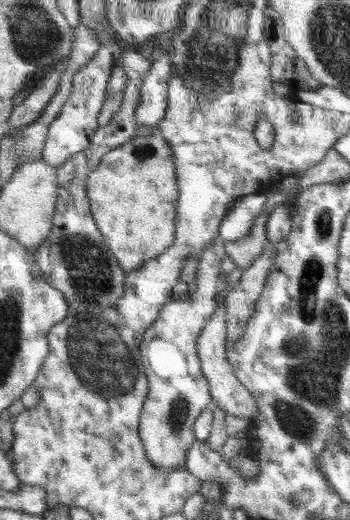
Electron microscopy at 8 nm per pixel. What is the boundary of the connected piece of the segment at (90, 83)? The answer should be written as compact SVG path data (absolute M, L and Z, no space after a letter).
M116 38L104 43L94 57L82 69L73 74L70 95L64 103L62 111L52 121L47 131L42 160L46 161L48 165L58 168L69 157L90 145L94 132L99 128L97 119L106 97L111 70L116 65L113 53L122 47L124 44Z

